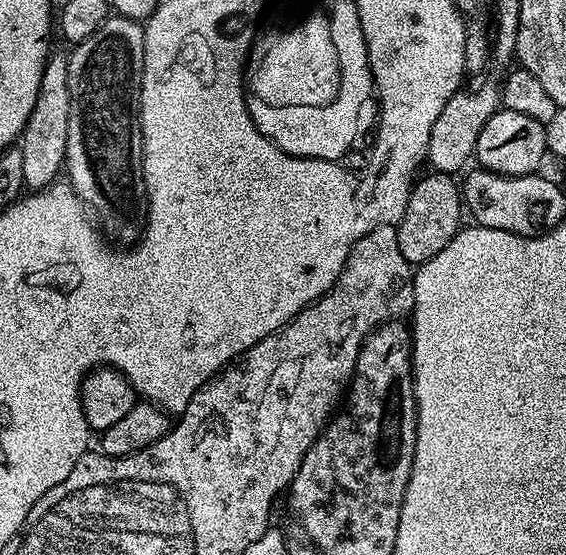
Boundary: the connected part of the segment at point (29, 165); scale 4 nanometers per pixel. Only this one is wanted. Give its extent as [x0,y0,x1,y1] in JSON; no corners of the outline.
[16,56,70,190]

